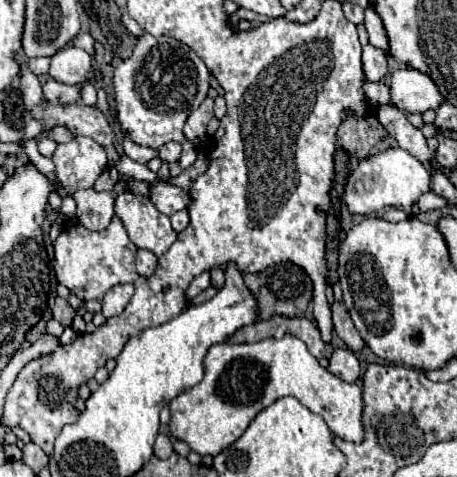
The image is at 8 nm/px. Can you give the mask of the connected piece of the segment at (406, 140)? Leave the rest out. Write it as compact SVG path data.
M383 105L377 109L377 119L385 127L385 131L397 139L401 149L407 149L421 163L429 163L433 159L433 151L427 147L423 133L413 127L403 111L397 111L393 105Z

